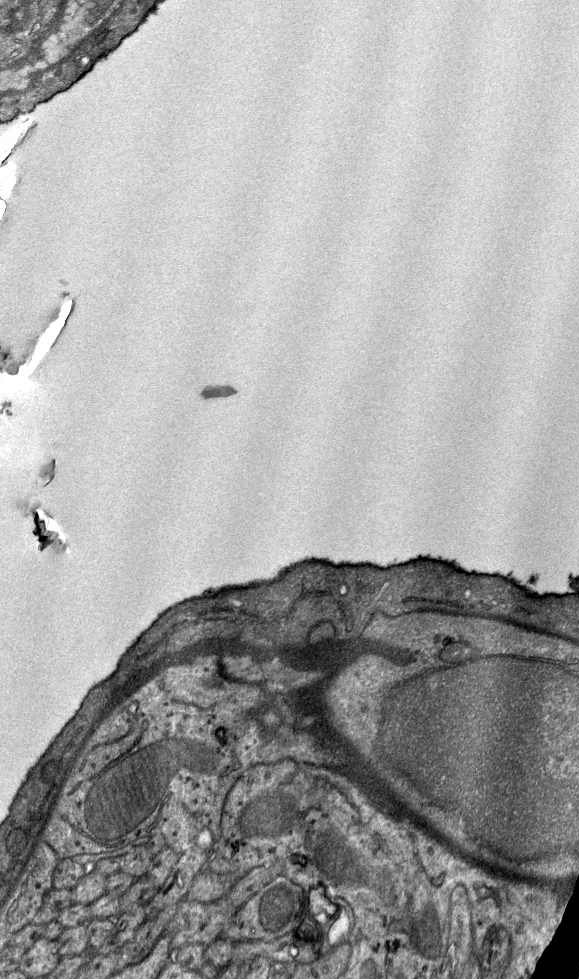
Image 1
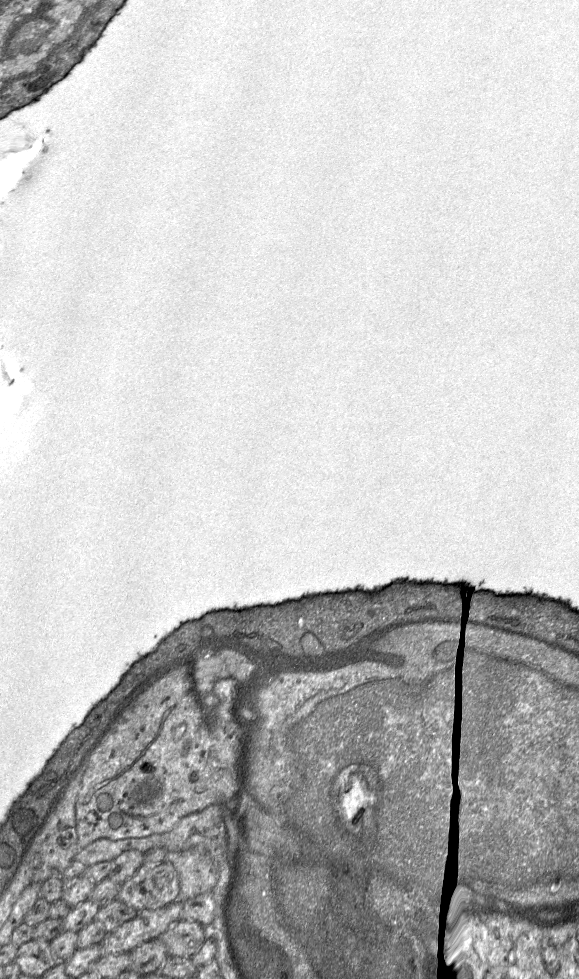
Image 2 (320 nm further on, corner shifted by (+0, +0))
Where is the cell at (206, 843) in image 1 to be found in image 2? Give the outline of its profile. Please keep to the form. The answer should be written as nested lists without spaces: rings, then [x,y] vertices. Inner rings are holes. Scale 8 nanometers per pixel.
[[[183,901],[158,909],[143,909],[113,932],[107,933],[99,946],[101,957],[130,953],[143,943],[157,939],[182,917]]]

